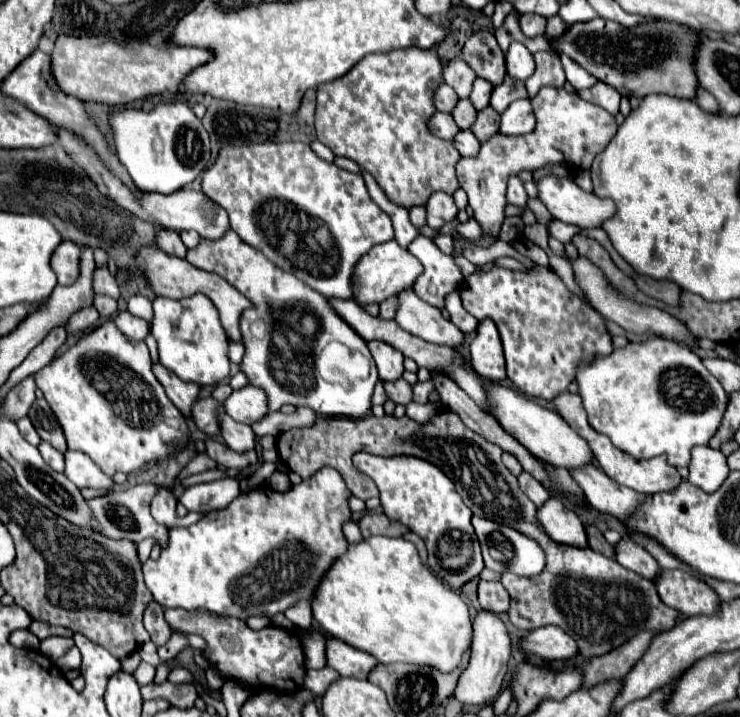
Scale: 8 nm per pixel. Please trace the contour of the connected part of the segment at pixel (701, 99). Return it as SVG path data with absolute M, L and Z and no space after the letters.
M698 87L696 89L696 97L694 97L694 101L702 107L702 109L706 109L706 111L720 111L720 107L718 107L718 103L714 101L714 97L710 97L710 93L706 93L706 89L702 89L702 87Z

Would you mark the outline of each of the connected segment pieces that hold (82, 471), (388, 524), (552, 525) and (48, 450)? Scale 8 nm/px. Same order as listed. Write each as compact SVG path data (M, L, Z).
M68 451L66 453L66 477L74 481L80 489L92 487L92 489L106 489L110 491L114 487L112 477L108 477L98 465L80 451Z
M374 513L374 515L364 515L360 519L360 531L366 539L372 535L386 535L386 537L402 537L410 529L398 521L390 521L384 513Z
M550 497L550 501L546 501L542 509L538 509L538 521L554 541L580 549L588 547L584 523L572 507L566 507L562 499Z
M42 441L42 443L38 445L38 449L40 449L44 461L46 461L54 471L64 471L64 455L62 455L62 453L58 453L58 451L56 451L54 447L50 447L46 441Z

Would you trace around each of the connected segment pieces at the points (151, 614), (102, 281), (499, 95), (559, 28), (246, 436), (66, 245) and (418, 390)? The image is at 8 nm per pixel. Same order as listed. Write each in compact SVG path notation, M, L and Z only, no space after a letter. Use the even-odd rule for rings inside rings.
M150 601L144 611L144 627L152 637L154 645L164 645L166 639L172 635L170 625L164 621L164 607L158 601Z
M103 266L102 269L94 271L94 275L92 275L92 289L94 289L94 295L110 295L114 299L120 299L118 283L110 275L108 266Z
M506 77L504 83L500 83L498 87L494 87L490 105L492 105L498 113L502 113L512 101L516 101L516 99L524 99L524 97L528 97L524 83L518 81L518 79Z
M558 15L547 19L545 34L548 37L559 37L569 26Z
M222 415L222 439L236 453L256 449L256 445L258 445L252 427L246 423L238 423L228 415Z
M62 241L52 255L52 269L58 277L58 285L74 285L80 277L82 247L74 241Z
M430 379L428 381L418 381L414 385L414 401L416 403L428 403L432 393L434 393L434 385L432 385Z

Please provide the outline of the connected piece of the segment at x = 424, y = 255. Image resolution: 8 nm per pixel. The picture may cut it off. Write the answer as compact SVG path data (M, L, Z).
M416 235L416 239L410 243L408 251L418 257L418 261L424 265L422 275L414 283L414 293L422 297L422 301L444 307L446 293L454 291L462 283L462 273L454 263L454 257L442 253L434 239L426 235Z

